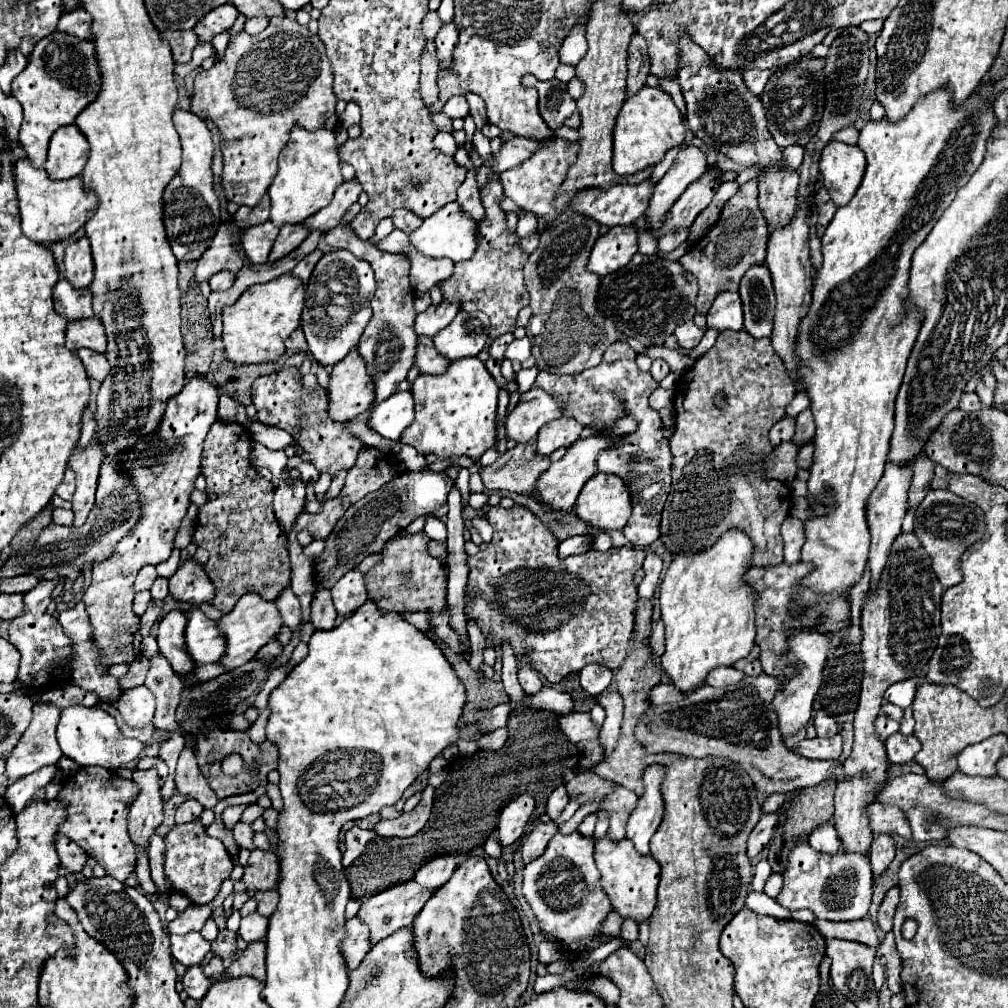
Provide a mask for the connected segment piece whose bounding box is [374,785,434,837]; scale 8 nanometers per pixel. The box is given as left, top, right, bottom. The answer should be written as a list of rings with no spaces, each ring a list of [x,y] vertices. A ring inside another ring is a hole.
[[[428,785],[422,791],[420,803],[412,811],[402,813],[398,819],[392,819],[392,821],[382,819],[374,827],[376,833],[382,835],[382,837],[408,837],[408,835],[418,833],[428,821],[428,815],[430,815],[430,809],[432,809],[432,799],[434,799],[434,787]]]

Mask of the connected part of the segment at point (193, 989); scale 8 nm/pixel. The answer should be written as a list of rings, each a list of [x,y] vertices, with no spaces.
[[[194,965],[194,967],[188,967],[184,977],[182,977],[182,985],[184,985],[184,991],[188,993],[188,997],[200,1001],[204,993],[208,993],[212,981],[202,973],[202,967],[200,965]]]

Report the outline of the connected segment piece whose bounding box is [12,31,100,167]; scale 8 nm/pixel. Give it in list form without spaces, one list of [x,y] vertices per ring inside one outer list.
[[[54,31],[34,45],[34,51],[28,59],[28,67],[12,81],[12,95],[24,109],[20,143],[28,159],[36,167],[42,167],[46,161],[48,141],[52,133],[62,125],[74,123],[76,115],[96,99],[98,91],[100,91],[100,73],[94,61],[94,45],[90,41]]]

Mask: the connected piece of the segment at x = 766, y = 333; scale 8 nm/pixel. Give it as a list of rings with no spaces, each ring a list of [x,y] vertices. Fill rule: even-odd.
[[[750,267],[744,273],[744,279],[740,281],[738,295],[742,299],[744,309],[744,329],[756,339],[770,337],[776,299],[768,267]]]

